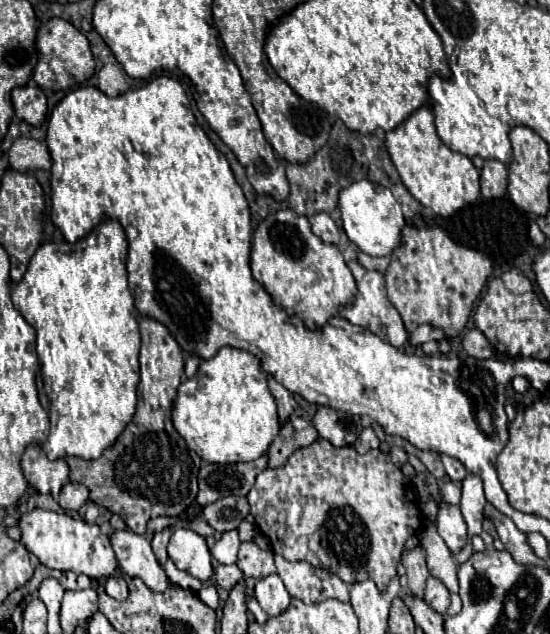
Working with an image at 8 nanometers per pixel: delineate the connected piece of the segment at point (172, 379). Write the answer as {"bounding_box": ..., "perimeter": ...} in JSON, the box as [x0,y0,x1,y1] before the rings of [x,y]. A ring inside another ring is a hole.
{"bounding_box":[70,318,200,532],"perimeter":[[[140,318],[140,384],[138,406],[132,422],[124,428],[118,440],[104,450],[96,460],[70,456],[70,480],[88,486],[90,500],[118,514],[126,526],[136,532],[146,532],[146,522],[156,516],[178,516],[194,502],[198,484],[200,458],[192,456],[186,442],[178,436],[170,422],[170,408],[176,398],[176,388],[182,382],[184,358],[170,330],[154,318]],[[122,454],[122,458],[120,458]],[[120,462],[120,482],[116,482],[116,464]]]}

